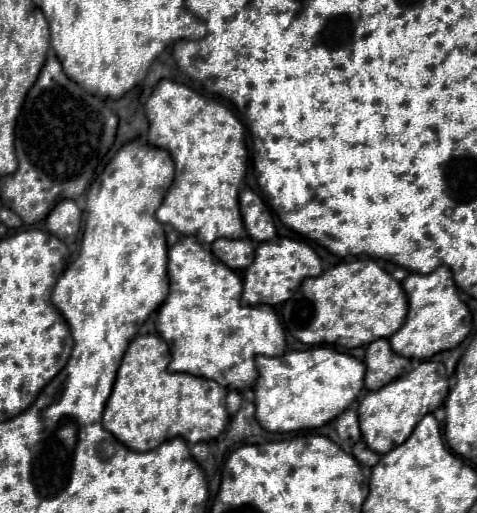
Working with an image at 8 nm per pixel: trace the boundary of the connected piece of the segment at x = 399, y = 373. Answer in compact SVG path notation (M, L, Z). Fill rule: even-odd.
M386 338L374 340L366 348L364 362L366 362L366 378L364 378L366 390L378 390L390 384L394 378L402 378L412 370L412 360L394 354Z

